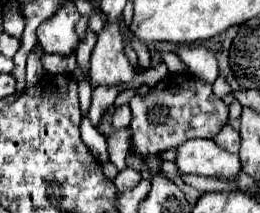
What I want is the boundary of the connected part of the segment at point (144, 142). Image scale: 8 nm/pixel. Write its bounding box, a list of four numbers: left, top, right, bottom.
[129,72,229,156]

